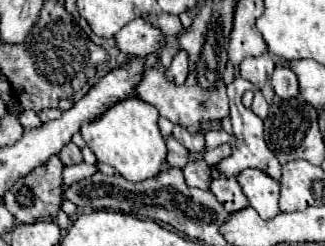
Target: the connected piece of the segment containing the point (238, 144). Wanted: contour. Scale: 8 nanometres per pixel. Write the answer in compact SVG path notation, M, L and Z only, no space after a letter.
M237 77L231 85L227 85L229 107L231 107L231 123L233 123L233 135L235 135L237 141L235 141L233 155L229 159L225 159L225 161L219 161L215 167L217 167L217 171L221 171L221 175L237 175L239 171L243 171L247 167L257 167L257 169L263 169L267 175L271 175L275 181L279 181L281 179L281 165L279 165L277 157L265 145L265 139L263 139L263 121L253 111L245 109L243 103L241 103L241 95L243 95L243 91L247 90L253 92L259 91L255 85L251 85L243 77Z

